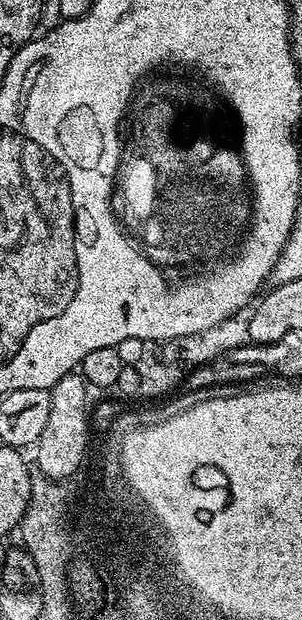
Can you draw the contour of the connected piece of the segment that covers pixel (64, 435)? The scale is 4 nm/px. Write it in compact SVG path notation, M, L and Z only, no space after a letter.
M72 372L61 376L57 384L50 389L52 403L50 405L49 420L46 421L45 430L40 435L39 441L34 444L34 465L38 473L47 478L56 480L71 480L84 469L83 457L87 454L87 433L91 426L87 423L87 407L89 401L86 398L87 382L82 373Z

